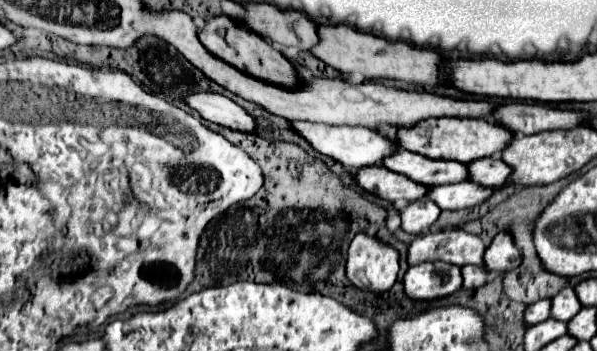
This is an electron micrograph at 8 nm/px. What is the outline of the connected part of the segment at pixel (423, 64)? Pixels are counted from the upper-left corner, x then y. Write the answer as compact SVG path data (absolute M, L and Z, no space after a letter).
M319 25L319 37L321 41L311 49L311 53L341 73L361 73L367 81L393 79L431 87L443 85L443 81L439 81L439 57L443 55L437 51L419 49L405 41L387 41L385 37L363 33L349 25Z

